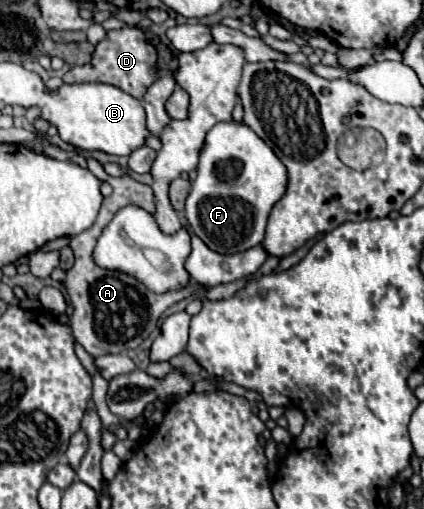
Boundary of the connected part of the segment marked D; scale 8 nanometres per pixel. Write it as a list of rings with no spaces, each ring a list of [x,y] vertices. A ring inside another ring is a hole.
[[[119,28],[119,30],[109,30],[107,38],[97,44],[93,60],[85,66],[75,66],[71,68],[65,76],[63,82],[101,82],[101,84],[111,84],[133,98],[141,100],[145,96],[145,90],[155,82],[157,72],[155,72],[155,62],[157,62],[157,52],[155,48],[147,42],[145,34],[139,28]]]

